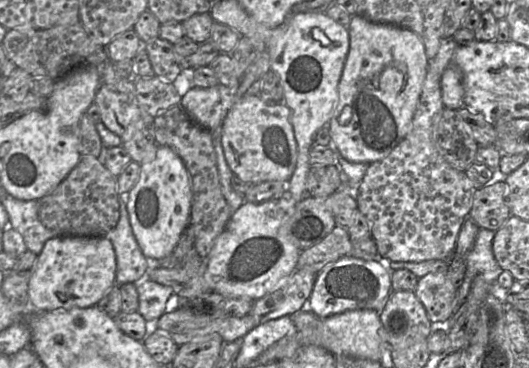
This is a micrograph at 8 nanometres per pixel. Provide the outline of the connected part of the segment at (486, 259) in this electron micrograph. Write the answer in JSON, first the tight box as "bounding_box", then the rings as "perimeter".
{"bounding_box":[457,229,503,308],"perimeter":[[[479,229],[474,246],[466,256],[464,280],[457,291],[457,308],[466,301],[473,279],[477,274],[489,275],[490,282],[493,282],[503,271],[493,254],[494,236],[495,231]]]}

